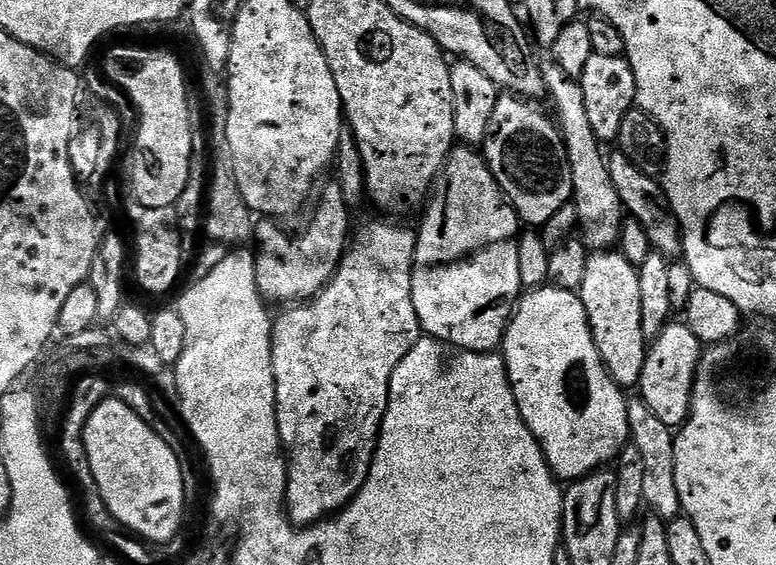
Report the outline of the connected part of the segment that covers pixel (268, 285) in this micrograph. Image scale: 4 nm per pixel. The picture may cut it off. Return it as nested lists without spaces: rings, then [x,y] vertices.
[[[332,182],[321,190],[312,221],[297,236],[291,236],[280,225],[283,223],[272,218],[261,219],[255,225],[256,281],[265,301],[307,302],[330,283],[350,247],[350,233],[353,228],[352,216],[348,212],[351,212],[350,205],[346,202],[339,183]]]

